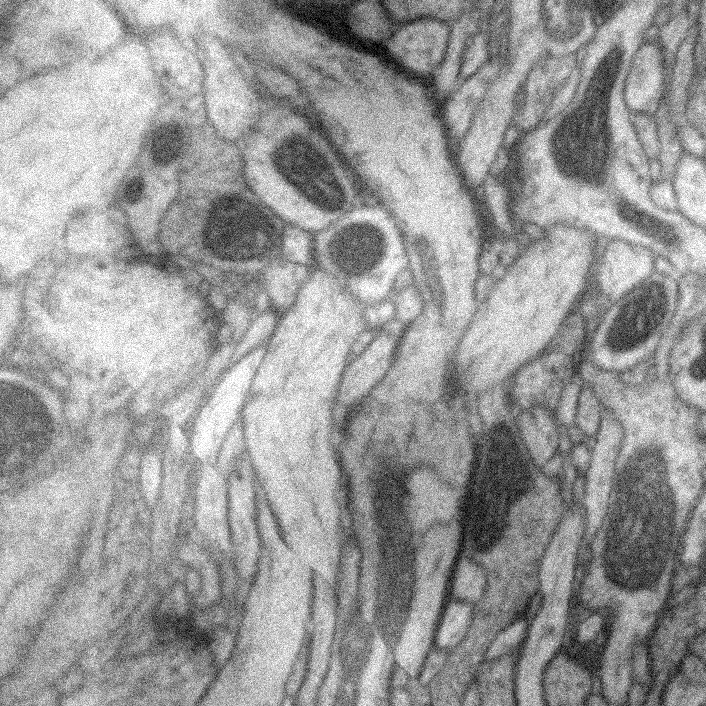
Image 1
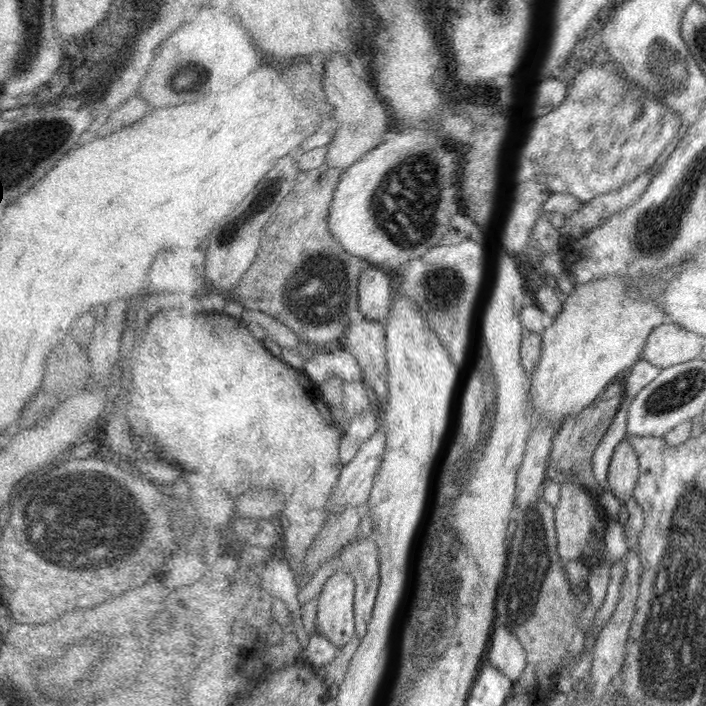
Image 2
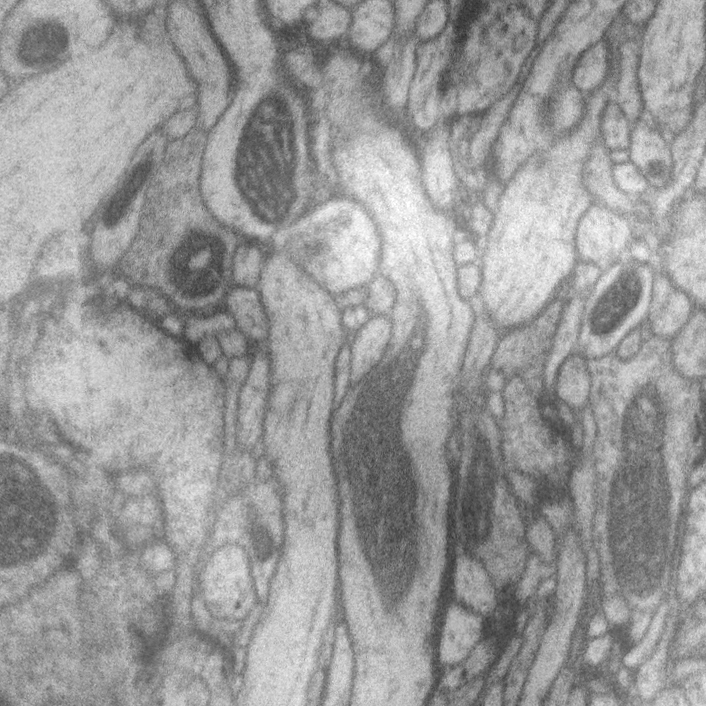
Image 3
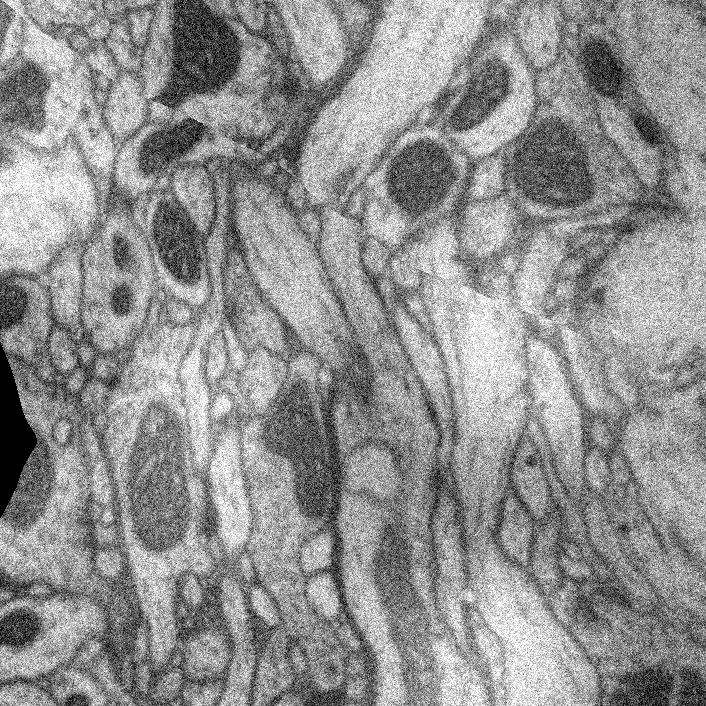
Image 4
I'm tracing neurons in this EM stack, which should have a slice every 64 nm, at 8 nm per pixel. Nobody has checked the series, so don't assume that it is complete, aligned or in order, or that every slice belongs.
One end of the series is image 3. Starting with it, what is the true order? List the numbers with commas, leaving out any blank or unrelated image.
3, 2, 1, 4

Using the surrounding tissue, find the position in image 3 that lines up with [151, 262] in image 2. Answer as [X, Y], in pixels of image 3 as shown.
[38, 258]

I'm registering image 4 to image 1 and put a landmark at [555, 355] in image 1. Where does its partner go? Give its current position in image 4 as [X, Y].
[248, 294]

